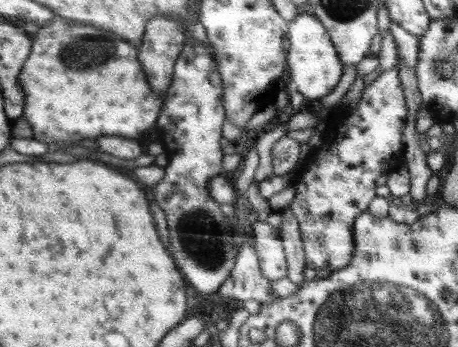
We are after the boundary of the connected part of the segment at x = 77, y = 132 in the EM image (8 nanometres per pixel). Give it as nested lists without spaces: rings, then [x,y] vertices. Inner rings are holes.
[[[56,17],[35,34],[38,45],[33,45],[30,65],[26,73],[20,73],[20,84],[30,97],[30,109],[26,109],[26,121],[31,125],[34,137],[44,143],[74,143],[80,139],[96,139],[102,135],[138,137],[156,125],[164,107],[164,95],[154,92],[141,62],[138,51],[118,35],[100,31],[98,27],[74,23],[74,20]]]

